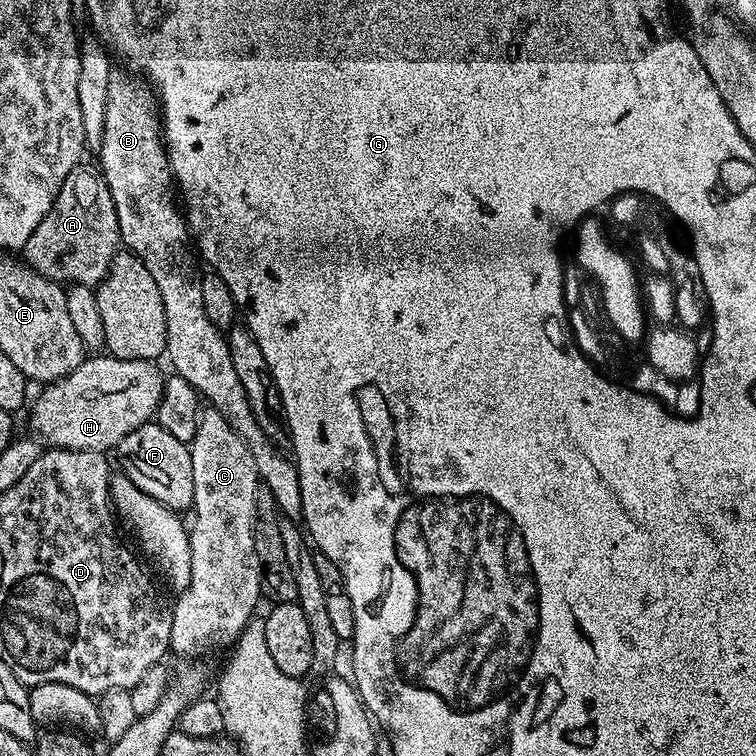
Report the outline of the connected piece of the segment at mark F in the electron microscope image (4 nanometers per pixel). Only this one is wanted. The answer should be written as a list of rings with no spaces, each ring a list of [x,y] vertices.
[[[155,422],[143,424],[130,434],[126,434],[126,438],[122,438],[122,442],[116,445],[114,452],[115,455],[120,455],[120,464],[124,467],[121,468],[123,475],[128,476],[130,482],[134,482],[134,486],[138,486],[138,490],[142,490],[142,494],[150,494],[150,498],[158,498],[158,502],[162,502],[167,508],[173,508],[178,513],[191,509],[194,498],[192,449],[189,445],[178,442],[178,438],[174,438],[174,434],[170,434],[170,430],[166,430]]]

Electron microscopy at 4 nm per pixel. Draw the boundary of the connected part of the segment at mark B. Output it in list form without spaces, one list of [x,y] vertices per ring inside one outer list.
[[[113,75],[110,90],[106,98],[106,118],[102,130],[102,146],[98,149],[100,156],[99,171],[108,183],[110,194],[114,198],[114,206],[120,223],[120,239],[123,247],[132,252],[150,270],[150,278],[158,282],[158,294],[162,294],[162,306],[166,310],[166,332],[168,334],[168,350],[166,360],[173,364],[175,375],[186,378],[190,386],[194,386],[205,401],[208,400],[213,409],[230,422],[230,426],[245,440],[248,449],[254,454],[254,462],[258,474],[262,477],[263,487],[272,495],[272,500],[280,508],[289,508],[296,514],[302,506],[302,490],[300,489],[300,471],[295,463],[283,456],[281,449],[258,426],[254,410],[250,408],[250,398],[242,388],[242,381],[234,370],[234,362],[230,358],[228,341],[225,333],[216,328],[214,322],[206,316],[202,300],[201,271],[198,272],[197,257],[190,248],[192,236],[186,223],[186,216],[178,207],[175,176],[168,161],[168,153],[162,135],[162,113],[158,107],[158,97],[147,83],[139,84],[128,76]]]

